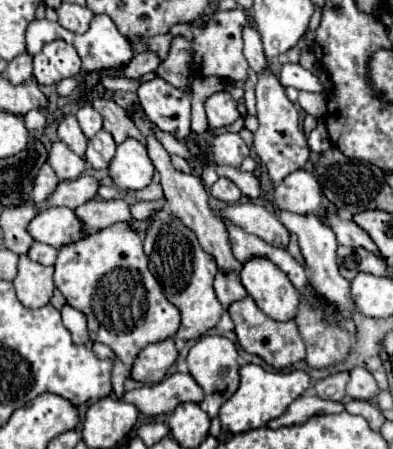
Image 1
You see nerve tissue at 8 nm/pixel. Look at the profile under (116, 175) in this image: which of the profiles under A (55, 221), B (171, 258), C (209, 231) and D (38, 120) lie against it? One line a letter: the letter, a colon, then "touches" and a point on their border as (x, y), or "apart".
A: apart
B: apart
C: touches (150, 158)
D: apart

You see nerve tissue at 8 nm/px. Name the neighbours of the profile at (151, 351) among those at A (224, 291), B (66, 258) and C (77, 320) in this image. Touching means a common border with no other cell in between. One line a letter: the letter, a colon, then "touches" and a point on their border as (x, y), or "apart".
A: apart
B: touches (150, 344)
C: apart

